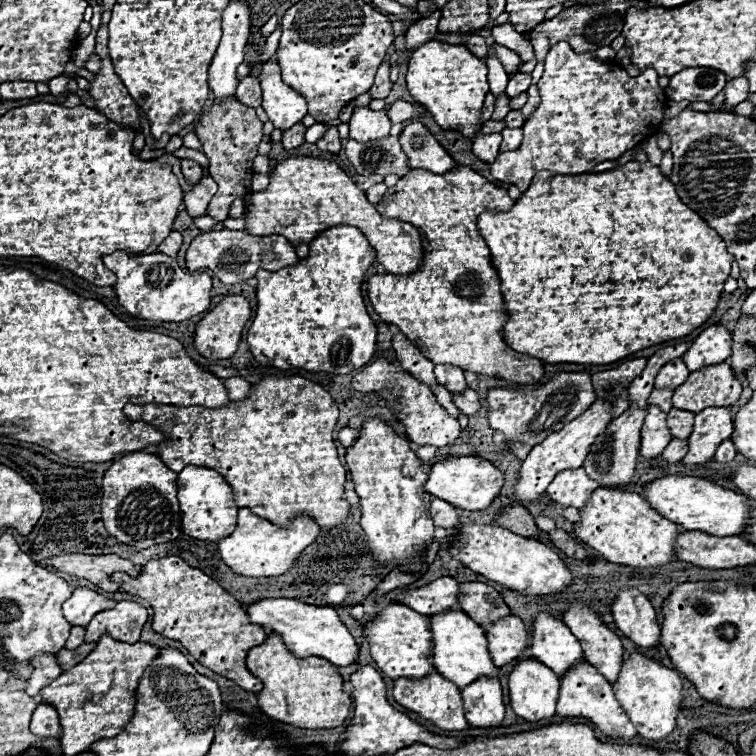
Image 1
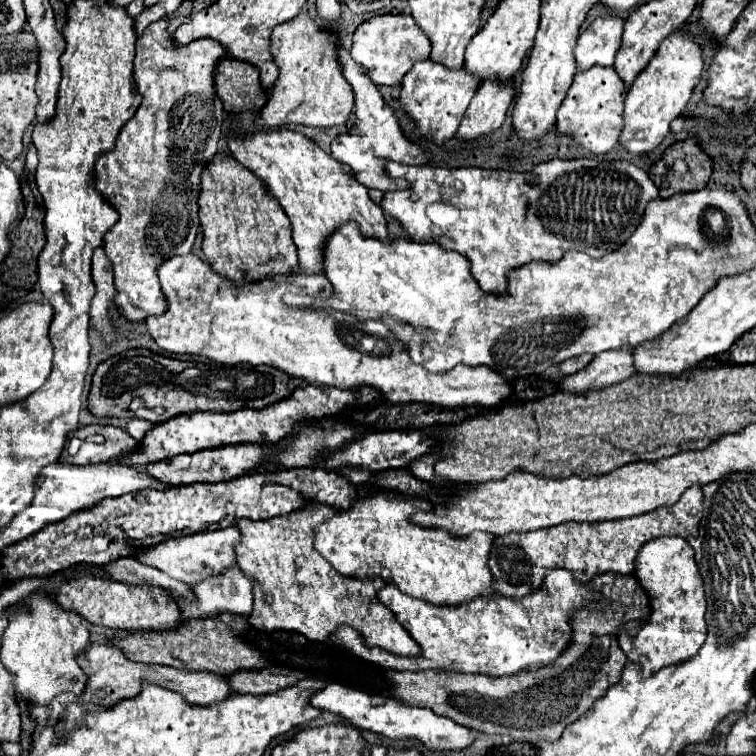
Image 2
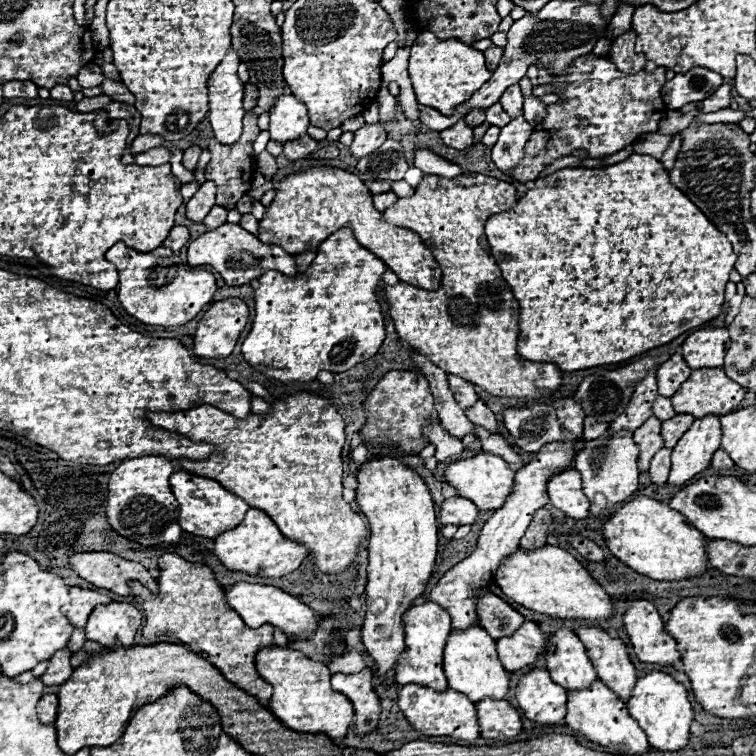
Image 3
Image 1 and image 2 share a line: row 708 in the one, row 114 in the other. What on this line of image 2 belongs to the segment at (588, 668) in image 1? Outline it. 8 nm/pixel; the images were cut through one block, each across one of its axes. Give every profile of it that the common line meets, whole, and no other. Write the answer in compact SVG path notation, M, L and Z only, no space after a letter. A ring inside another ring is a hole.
M594 66L588 72L578 72L574 82L558 108L558 132L570 134L578 144L582 144L588 152L606 154L610 152L622 134L624 128L624 100L626 100L626 84L616 74L612 66Z

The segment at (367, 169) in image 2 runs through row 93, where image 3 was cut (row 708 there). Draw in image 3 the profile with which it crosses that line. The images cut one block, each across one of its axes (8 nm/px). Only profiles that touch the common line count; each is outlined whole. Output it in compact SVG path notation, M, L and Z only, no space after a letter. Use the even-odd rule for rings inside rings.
M364 668L358 674L342 674L342 672L332 674L332 690L342 692L344 696L348 696L352 700L354 714L356 714L354 724L356 724L358 734L372 732L376 728L376 724L378 724L378 718L380 718L380 698L374 692L374 682L372 680L374 680L374 674L372 674L370 668Z

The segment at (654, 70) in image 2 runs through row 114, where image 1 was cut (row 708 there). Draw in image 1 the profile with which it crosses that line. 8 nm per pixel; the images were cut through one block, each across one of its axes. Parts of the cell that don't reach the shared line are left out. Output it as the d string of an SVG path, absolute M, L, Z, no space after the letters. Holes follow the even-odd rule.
M632 652L628 654L628 658L624 658L618 680L612 684L612 690L642 738L662 740L674 730L676 714L680 710L680 698L682 698L680 694L682 682L676 670L662 666L660 662L640 652Z

